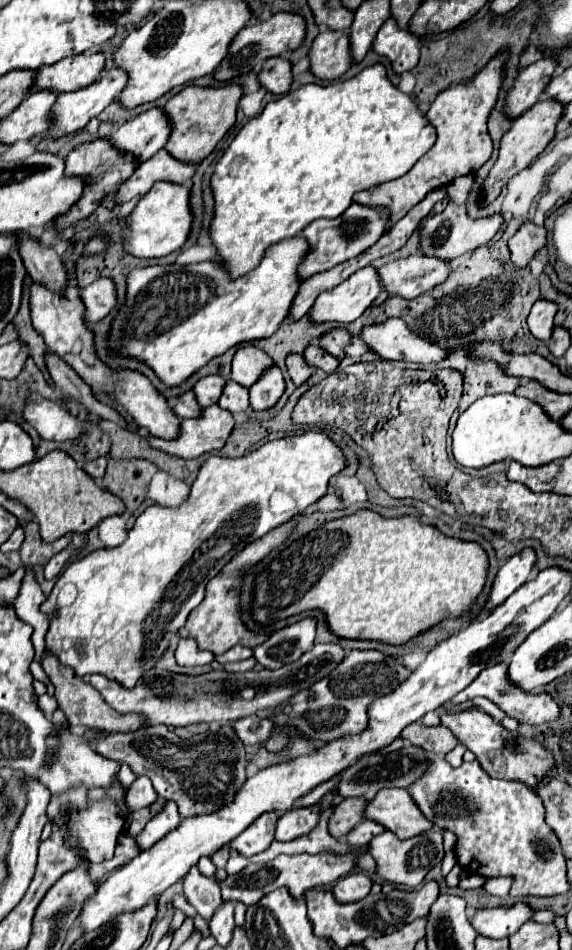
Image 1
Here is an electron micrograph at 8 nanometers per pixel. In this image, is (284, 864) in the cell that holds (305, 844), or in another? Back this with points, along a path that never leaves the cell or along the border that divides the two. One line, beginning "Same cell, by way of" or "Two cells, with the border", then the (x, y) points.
Two cells, with the border (250, 862), (265, 864), (282, 854), (300, 855), (306, 853), (316, 855), (317, 853), (329, 852), (336, 854), (336, 856), (341, 856), (354, 853)

